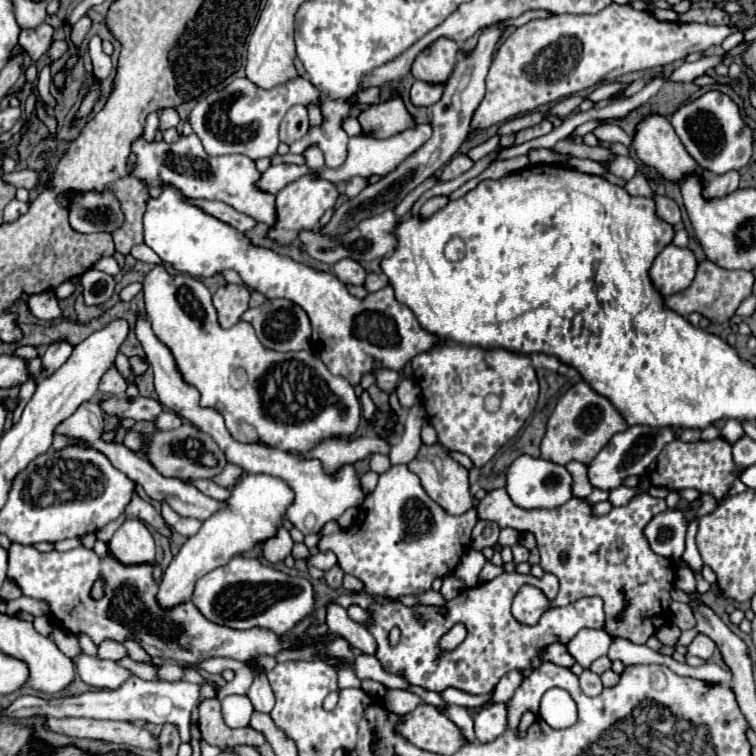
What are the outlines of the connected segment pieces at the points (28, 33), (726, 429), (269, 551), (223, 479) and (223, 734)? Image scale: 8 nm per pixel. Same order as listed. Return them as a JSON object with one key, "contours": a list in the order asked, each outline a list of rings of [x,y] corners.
{"contours":[[[[46,23],[38,25],[36,29],[20,29],[18,43],[30,53],[32,61],[38,61],[46,53],[50,41],[52,41],[52,27]]],[[[727,419],[721,430],[721,437],[730,444],[735,443],[743,434],[741,423],[734,419]]],[[[280,527],[280,533],[276,533],[276,537],[272,537],[272,541],[264,541],[264,545],[260,545],[260,547],[262,547],[264,557],[270,563],[278,563],[278,561],[284,561],[290,555],[292,537],[284,527]]],[[[226,465],[224,467],[224,471],[220,473],[220,475],[216,475],[216,477],[212,477],[212,481],[214,483],[218,483],[218,485],[222,485],[222,487],[230,487],[236,479],[238,479],[238,475],[242,473],[242,469],[240,467],[236,467],[236,465]]],[[[208,699],[200,703],[200,719],[198,719],[198,727],[202,737],[216,747],[236,747],[236,745],[252,745],[252,747],[260,747],[266,743],[266,737],[252,729],[252,727],[244,727],[244,729],[230,729],[222,717],[222,707],[218,699]]]]}

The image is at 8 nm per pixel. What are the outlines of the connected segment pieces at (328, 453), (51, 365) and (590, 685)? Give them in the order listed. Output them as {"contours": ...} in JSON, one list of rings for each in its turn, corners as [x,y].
{"contours":[[[[354,437],[350,441],[344,439],[326,439],[318,443],[306,457],[316,457],[322,461],[328,473],[334,473],[344,463],[356,463],[372,453],[390,453],[390,443],[380,437]]],[[[58,341],[52,343],[48,347],[48,351],[42,357],[42,365],[44,365],[44,377],[54,373],[60,365],[64,365],[64,361],[68,359],[68,343],[66,341]]],[[[584,669],[584,671],[582,671],[582,675],[580,675],[580,687],[582,687],[582,691],[584,691],[586,695],[590,695],[590,697],[598,695],[598,693],[604,689],[600,677],[598,677],[596,673],[592,673],[590,669]]]]}

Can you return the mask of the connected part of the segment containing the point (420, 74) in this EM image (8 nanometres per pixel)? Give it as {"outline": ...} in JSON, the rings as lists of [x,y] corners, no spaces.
{"outline":[[[446,37],[426,47],[412,63],[412,75],[420,81],[440,83],[450,77],[458,57],[458,43]]]}

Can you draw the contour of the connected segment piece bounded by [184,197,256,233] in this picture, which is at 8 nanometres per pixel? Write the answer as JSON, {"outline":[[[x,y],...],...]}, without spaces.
{"outline":[[[186,197],[184,201],[188,201],[190,205],[196,205],[198,209],[204,209],[204,213],[208,213],[208,215],[212,215],[212,217],[216,217],[216,219],[228,223],[228,225],[232,225],[232,227],[238,229],[240,233],[242,233],[242,231],[248,231],[248,229],[252,229],[252,227],[256,225],[256,221],[254,221],[252,217],[248,217],[248,215],[244,215],[244,213],[232,209],[230,205],[224,205],[222,201],[188,199],[188,197]]]}

